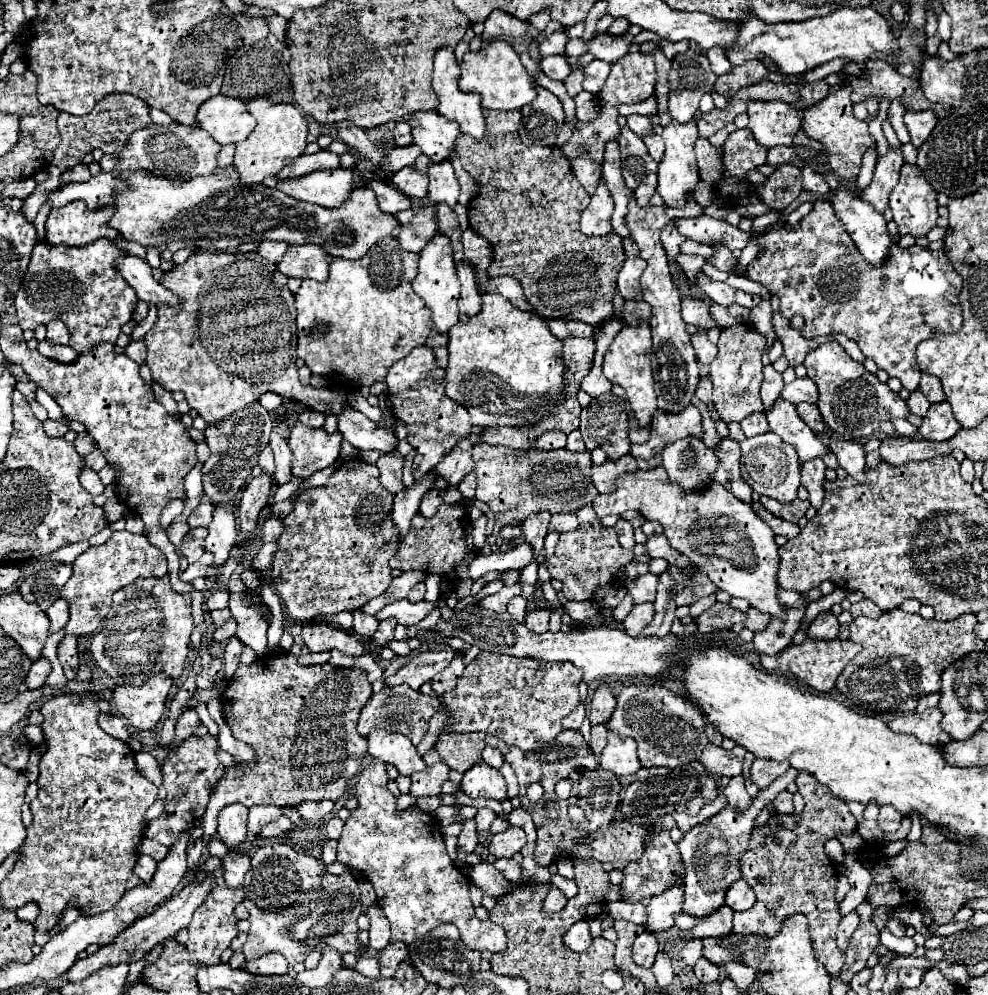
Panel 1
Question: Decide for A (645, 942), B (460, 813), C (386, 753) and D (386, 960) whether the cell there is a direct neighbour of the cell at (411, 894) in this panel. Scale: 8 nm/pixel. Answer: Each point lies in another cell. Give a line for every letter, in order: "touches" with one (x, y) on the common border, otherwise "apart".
A: apart
B: touches (436, 820)
C: touches (380, 759)
D: touches (398, 941)

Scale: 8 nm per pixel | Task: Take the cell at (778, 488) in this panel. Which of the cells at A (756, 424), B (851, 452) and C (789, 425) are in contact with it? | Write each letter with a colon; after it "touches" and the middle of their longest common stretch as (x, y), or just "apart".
A: touches (757, 435)
B: apart
C: touches (787, 443)

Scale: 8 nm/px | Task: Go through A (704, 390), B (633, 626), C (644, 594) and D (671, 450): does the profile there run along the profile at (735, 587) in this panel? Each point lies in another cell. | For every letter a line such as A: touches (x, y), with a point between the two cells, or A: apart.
A: apart
B: apart
C: apart
D: touches (678, 484)

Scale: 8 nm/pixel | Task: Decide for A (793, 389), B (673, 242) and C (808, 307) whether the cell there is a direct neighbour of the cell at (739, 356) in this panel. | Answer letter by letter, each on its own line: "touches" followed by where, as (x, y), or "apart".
A: apart
B: apart
C: apart

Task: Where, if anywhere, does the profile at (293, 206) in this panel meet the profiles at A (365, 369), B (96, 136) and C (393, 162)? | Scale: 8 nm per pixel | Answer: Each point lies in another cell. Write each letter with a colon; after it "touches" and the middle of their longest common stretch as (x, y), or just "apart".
A: touches (366, 251)
B: touches (50, 193)
C: apart

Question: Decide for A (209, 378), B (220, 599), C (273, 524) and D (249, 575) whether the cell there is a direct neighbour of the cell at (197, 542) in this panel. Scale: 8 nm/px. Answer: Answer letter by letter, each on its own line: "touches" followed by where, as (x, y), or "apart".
A: apart
B: apart
C: apart
D: apart

